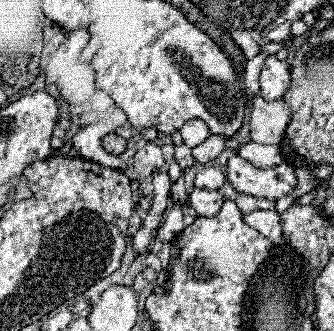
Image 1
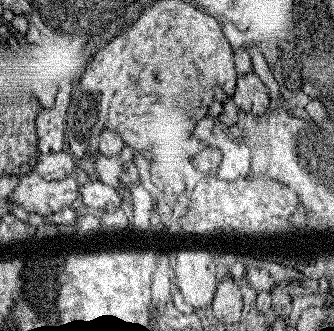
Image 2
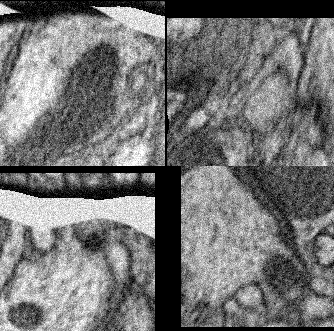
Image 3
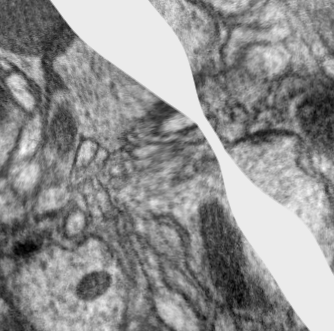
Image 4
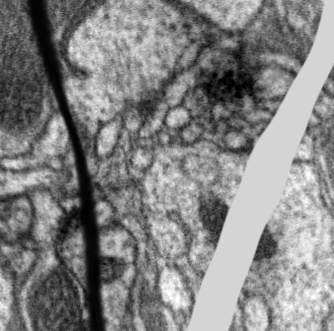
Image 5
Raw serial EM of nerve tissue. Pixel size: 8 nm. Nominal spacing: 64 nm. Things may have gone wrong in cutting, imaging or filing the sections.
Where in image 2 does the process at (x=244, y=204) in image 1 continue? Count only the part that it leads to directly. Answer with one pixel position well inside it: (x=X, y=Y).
(x=68, y=216)

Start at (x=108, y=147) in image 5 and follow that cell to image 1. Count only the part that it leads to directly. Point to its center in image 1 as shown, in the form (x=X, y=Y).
(x=194, y=132)

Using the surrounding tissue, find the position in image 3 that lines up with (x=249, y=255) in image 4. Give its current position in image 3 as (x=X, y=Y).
(x=59, y=89)

